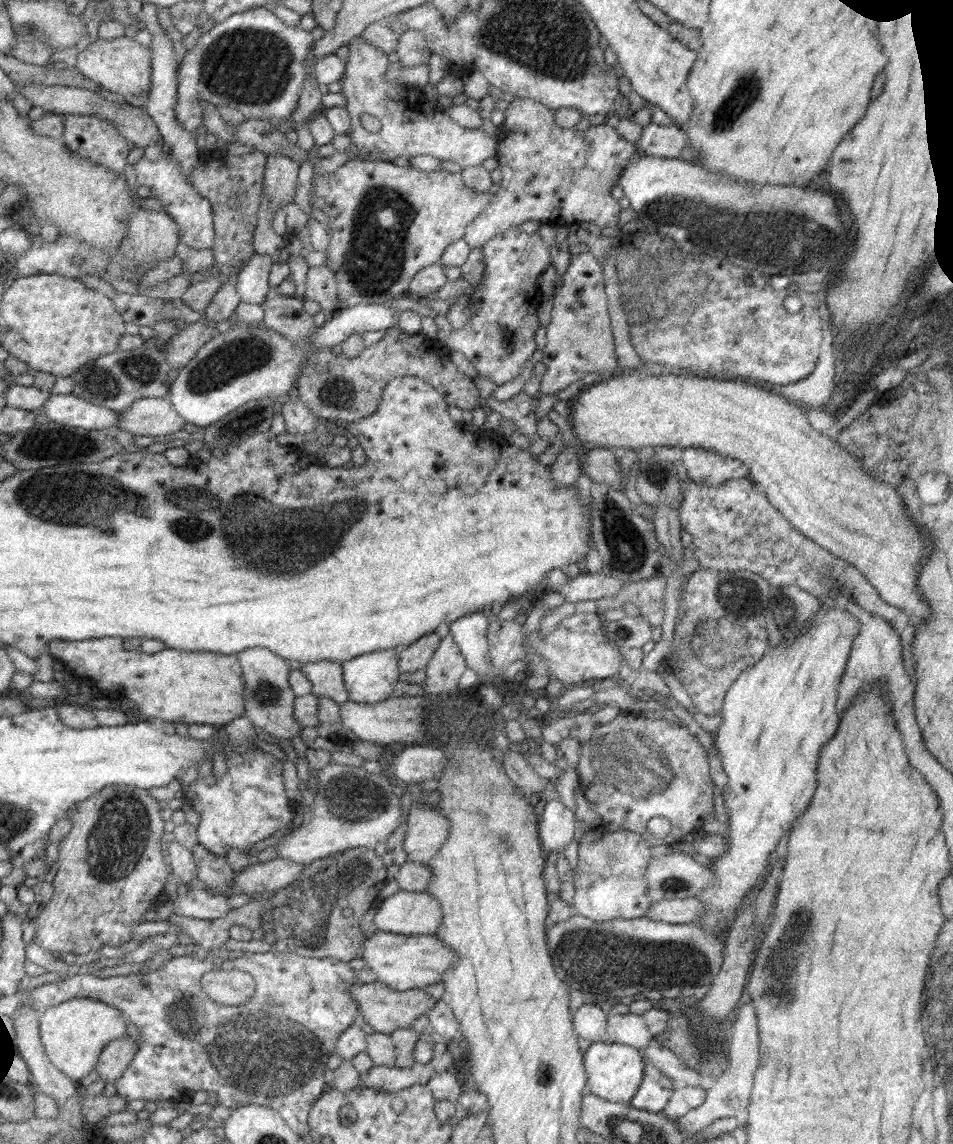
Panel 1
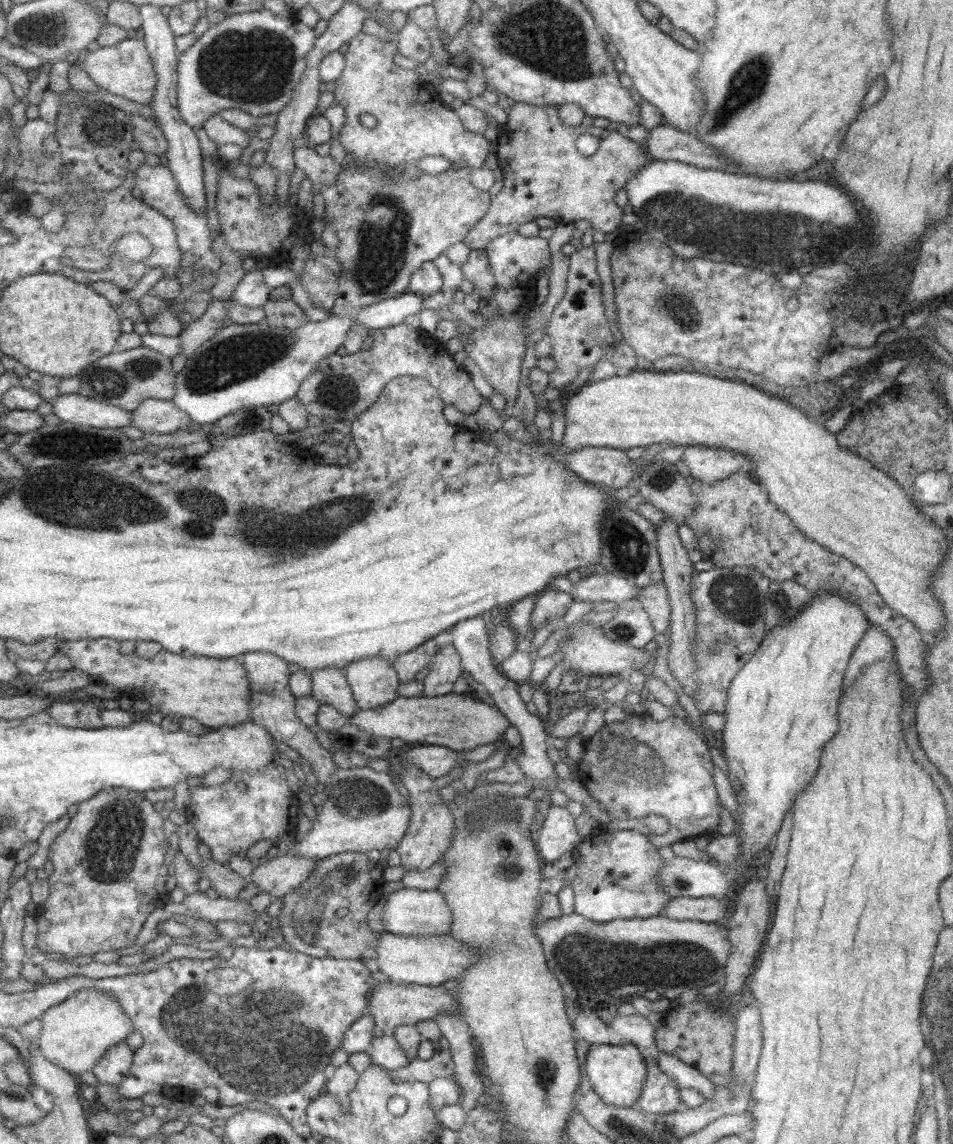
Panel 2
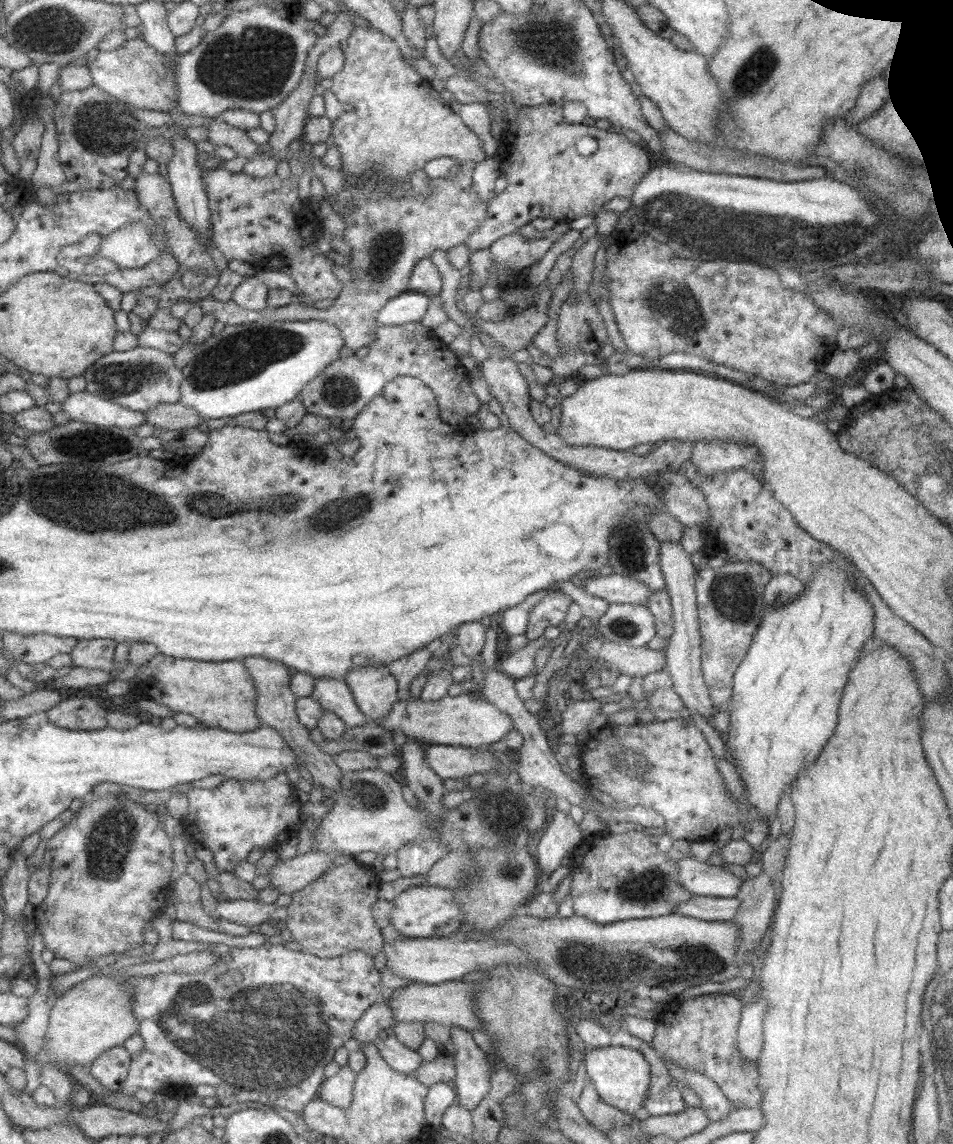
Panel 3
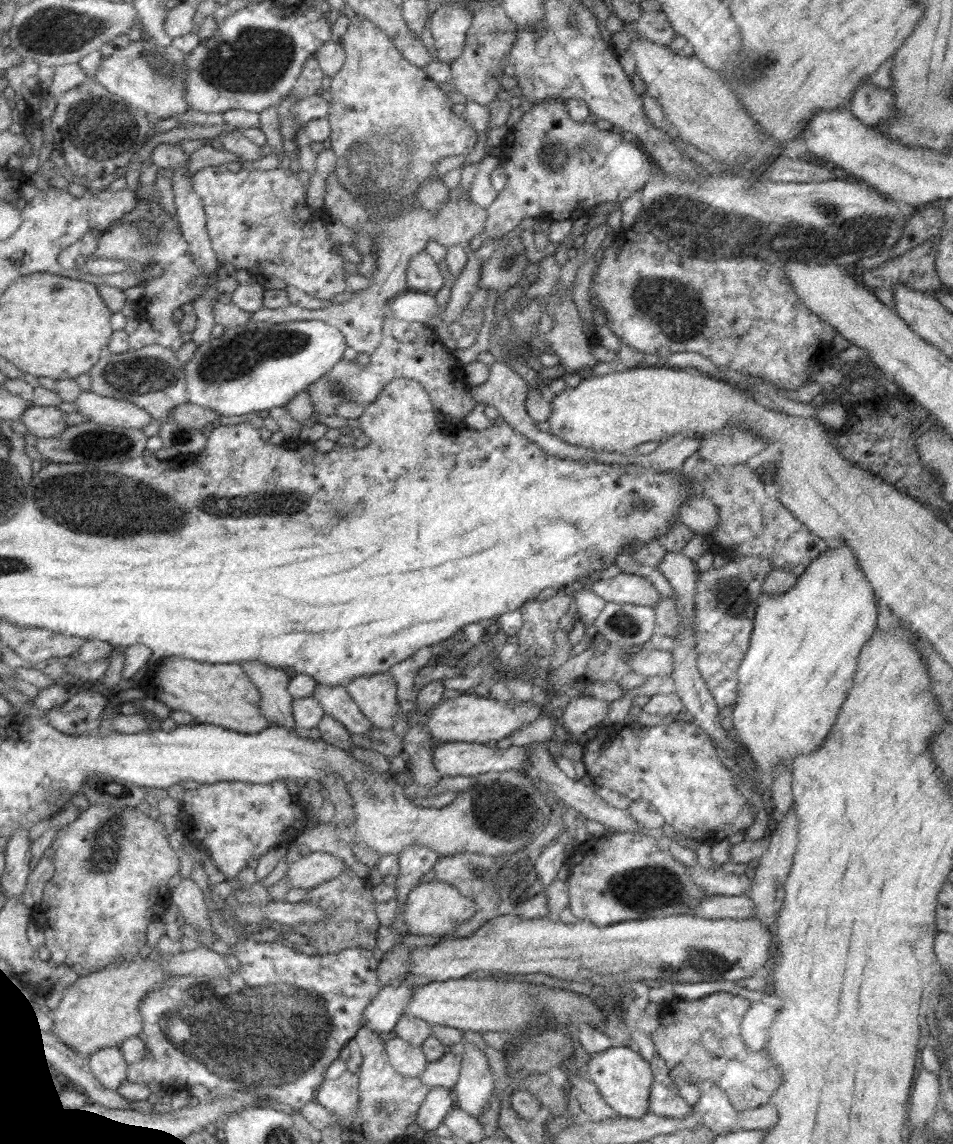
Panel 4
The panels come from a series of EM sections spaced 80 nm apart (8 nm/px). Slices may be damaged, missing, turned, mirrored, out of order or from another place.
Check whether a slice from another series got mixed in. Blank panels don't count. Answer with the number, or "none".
none

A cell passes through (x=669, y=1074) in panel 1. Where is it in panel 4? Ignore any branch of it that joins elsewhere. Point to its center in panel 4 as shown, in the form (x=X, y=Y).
(x=715, y=1113)

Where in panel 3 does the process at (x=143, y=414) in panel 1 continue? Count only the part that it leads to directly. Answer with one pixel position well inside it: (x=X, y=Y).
(x=175, y=416)

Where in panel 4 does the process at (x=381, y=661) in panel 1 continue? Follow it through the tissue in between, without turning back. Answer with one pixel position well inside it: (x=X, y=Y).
(x=376, y=695)

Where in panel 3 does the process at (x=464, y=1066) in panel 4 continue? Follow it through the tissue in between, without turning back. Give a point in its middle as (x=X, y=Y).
(x=473, y=1067)

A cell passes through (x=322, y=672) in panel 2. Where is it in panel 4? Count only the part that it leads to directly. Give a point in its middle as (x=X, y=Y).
(x=335, y=701)

